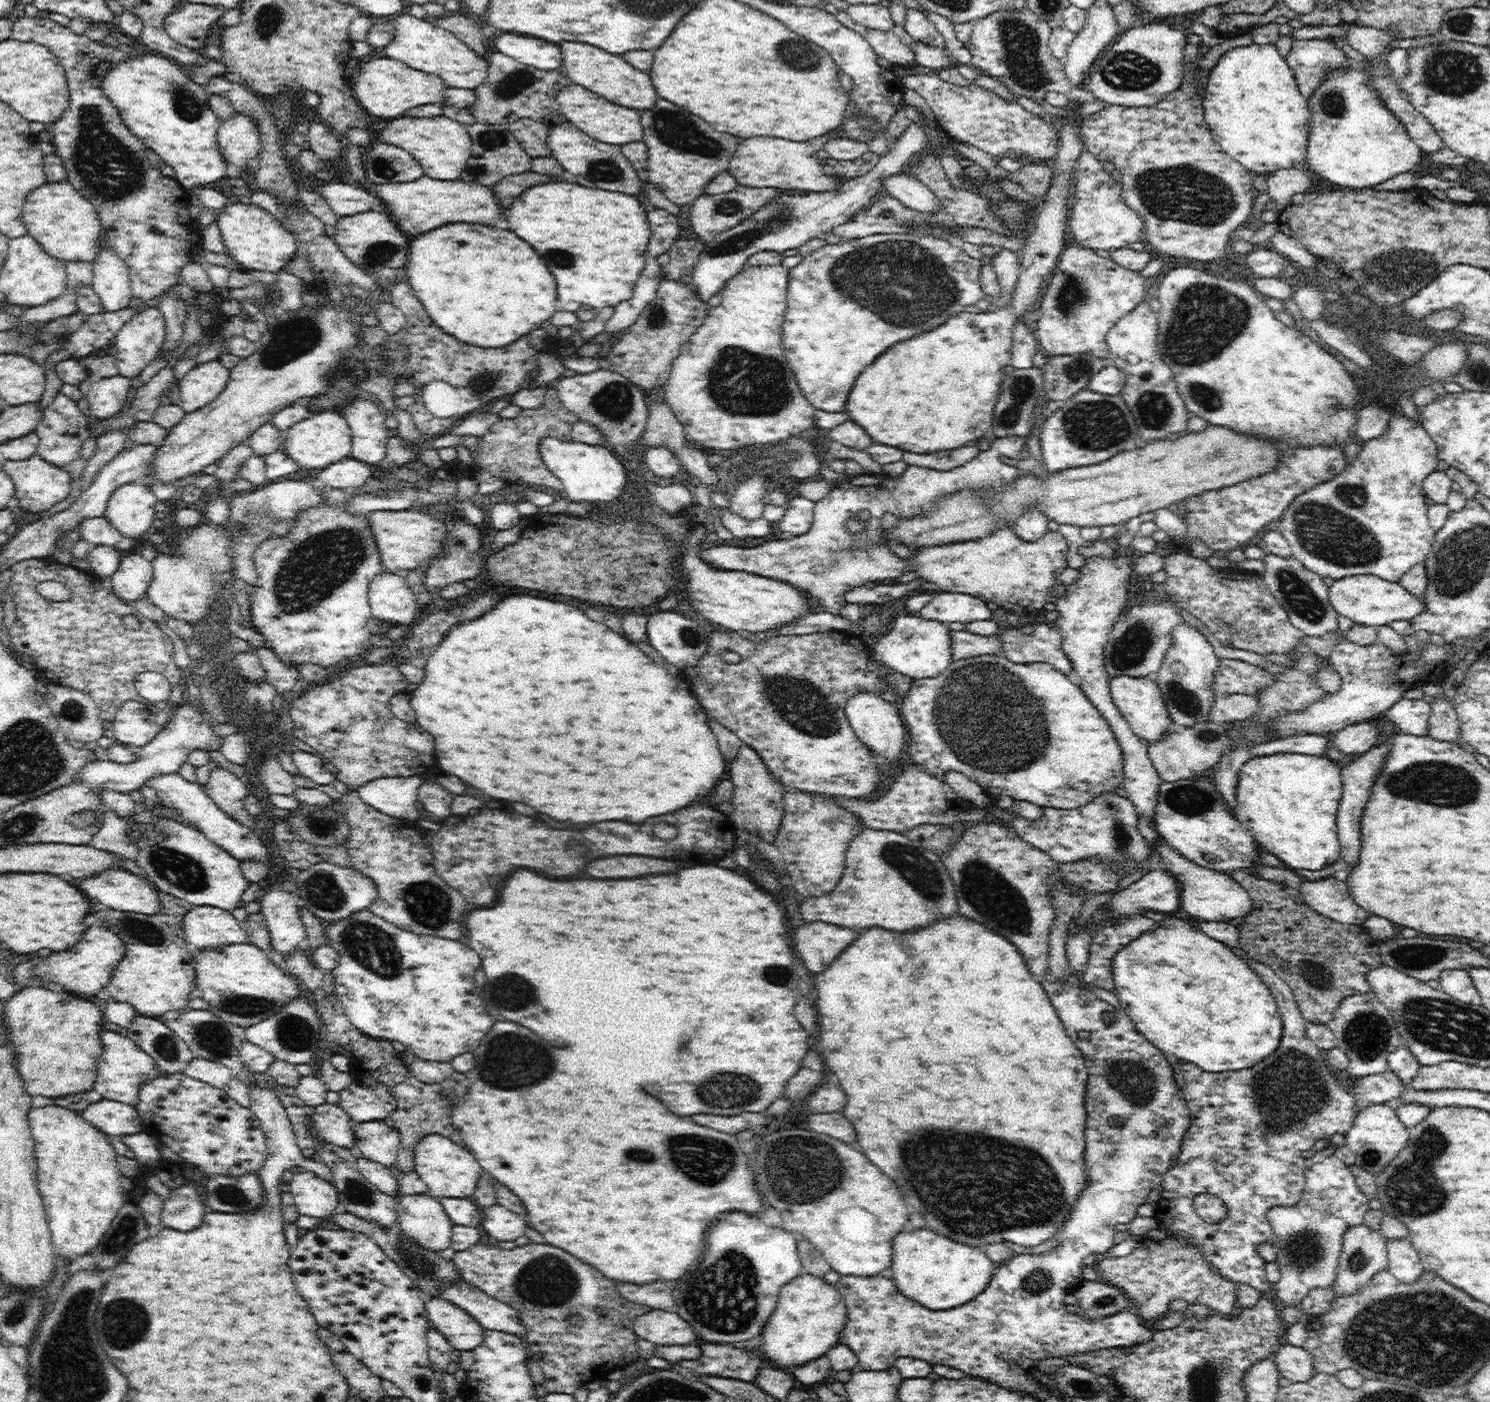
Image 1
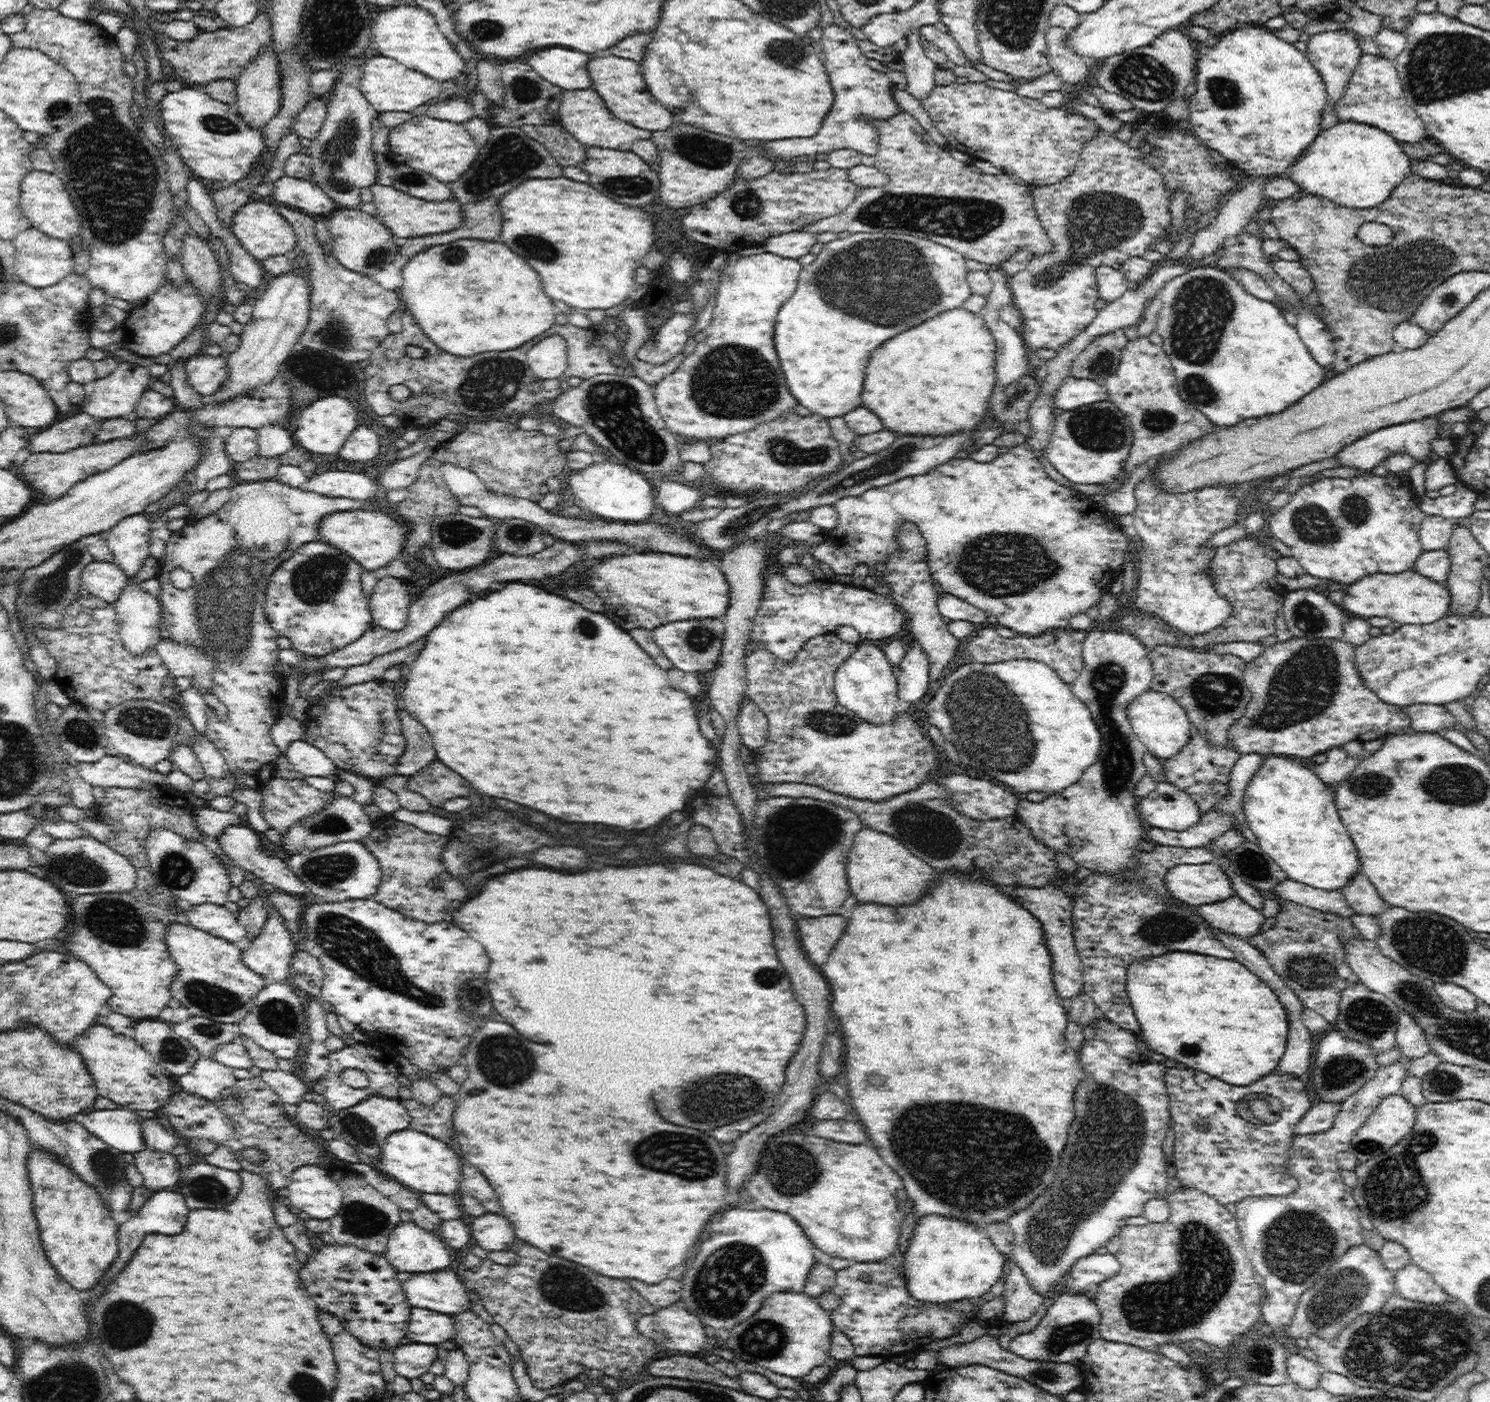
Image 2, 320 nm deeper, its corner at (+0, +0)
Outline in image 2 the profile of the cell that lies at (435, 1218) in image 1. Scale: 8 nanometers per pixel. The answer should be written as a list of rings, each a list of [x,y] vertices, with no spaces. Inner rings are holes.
[[[400,1222],[387,1242],[386,1258],[396,1271],[408,1273],[428,1273],[451,1266],[452,1256],[448,1246],[442,1243],[442,1238],[436,1233],[428,1233],[412,1222]]]

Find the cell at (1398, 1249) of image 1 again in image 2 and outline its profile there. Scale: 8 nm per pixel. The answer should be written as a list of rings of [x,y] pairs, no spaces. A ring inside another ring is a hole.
[[[1411,1263],[1394,1272],[1395,1290],[1399,1296],[1426,1304],[1444,1304],[1450,1296],[1434,1282],[1430,1274]]]

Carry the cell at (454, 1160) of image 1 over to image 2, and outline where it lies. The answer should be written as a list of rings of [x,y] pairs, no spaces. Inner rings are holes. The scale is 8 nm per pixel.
[[[408,1128],[388,1136],[382,1145],[377,1165],[394,1180],[419,1193],[453,1195],[454,1191],[459,1190],[462,1172],[458,1156],[445,1142],[418,1130]]]

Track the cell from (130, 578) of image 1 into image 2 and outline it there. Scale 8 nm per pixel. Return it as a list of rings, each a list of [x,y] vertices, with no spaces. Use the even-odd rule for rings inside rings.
[[[126,582],[122,594],[114,602],[122,644],[136,656],[155,648],[161,638],[160,601],[142,591],[139,584]]]

